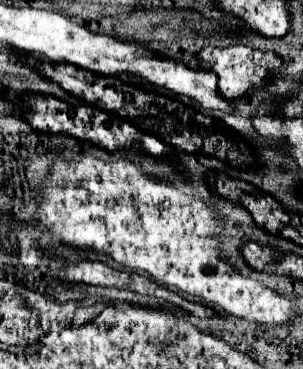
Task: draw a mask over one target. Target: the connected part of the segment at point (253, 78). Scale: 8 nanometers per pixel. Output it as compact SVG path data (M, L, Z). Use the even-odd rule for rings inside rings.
M205 46L199 50L197 58L199 58L199 66L203 70L217 74L217 90L223 98L229 98L229 100L243 96L251 86L259 86L259 82L267 74L267 70L279 66L279 58L273 52L253 50L249 46L229 46L229 48Z

